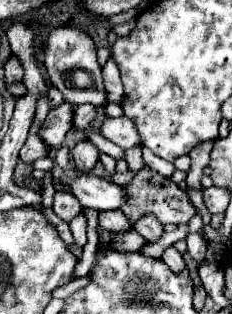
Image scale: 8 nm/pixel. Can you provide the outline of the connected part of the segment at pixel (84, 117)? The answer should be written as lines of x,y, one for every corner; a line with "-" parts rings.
90,104
74,106
74,126
76,128
84,130
94,118
96,118
96,106
90,106

